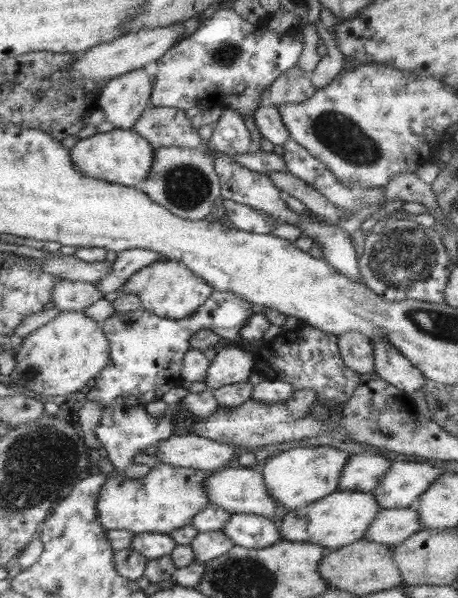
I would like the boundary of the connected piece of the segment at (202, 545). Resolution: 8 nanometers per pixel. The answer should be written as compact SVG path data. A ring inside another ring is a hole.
M225 530L217 531L200 531L191 541L191 548L195 553L195 561L205 563L216 557L221 557L229 553L235 547L235 542L227 536Z

